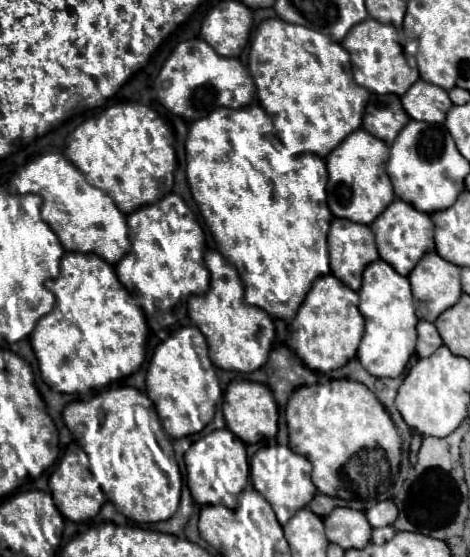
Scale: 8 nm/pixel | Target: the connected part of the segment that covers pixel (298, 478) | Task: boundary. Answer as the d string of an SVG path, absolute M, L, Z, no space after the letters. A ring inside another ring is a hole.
M276 444L260 448L250 460L250 480L254 488L270 502L280 524L286 524L290 516L294 516L294 512L306 508L314 498L316 486L310 480L310 472L312 464L304 456L292 452L287 445Z

